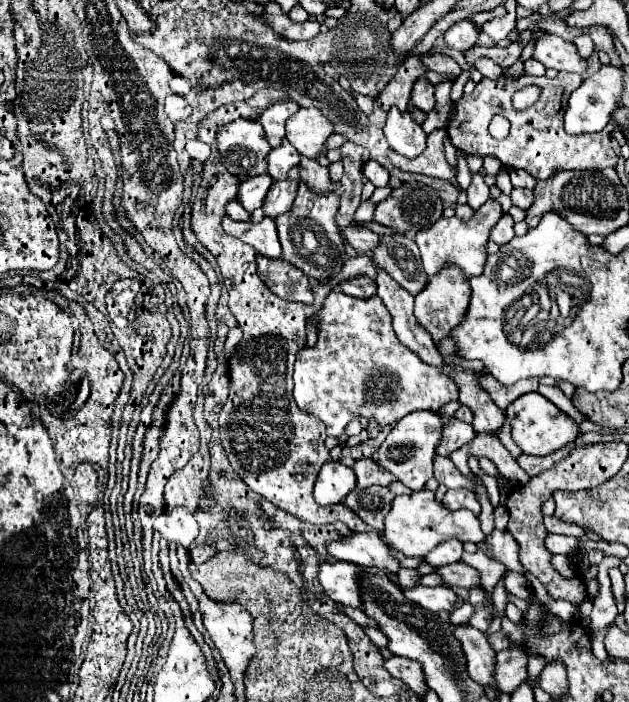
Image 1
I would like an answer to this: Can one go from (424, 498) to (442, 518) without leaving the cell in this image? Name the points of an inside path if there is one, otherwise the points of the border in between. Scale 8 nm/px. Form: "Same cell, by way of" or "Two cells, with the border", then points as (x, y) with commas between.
Same cell, by way of (432, 509)

